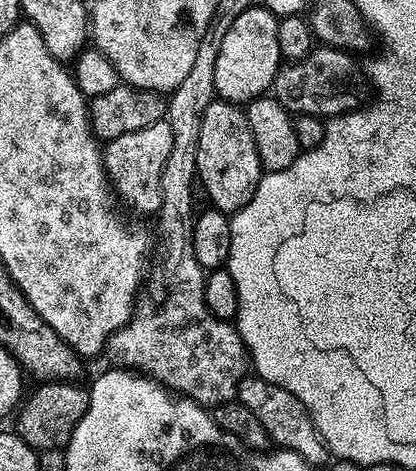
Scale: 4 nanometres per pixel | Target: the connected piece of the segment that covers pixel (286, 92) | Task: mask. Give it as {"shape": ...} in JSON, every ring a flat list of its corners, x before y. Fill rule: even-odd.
{"shape":[[331,46,314,48,306,58,282,65,271,87,272,97,294,116,310,114,328,120,339,114,352,114,354,110,362,109,371,102,370,75,361,71,356,60,352,53,335,50]]}

